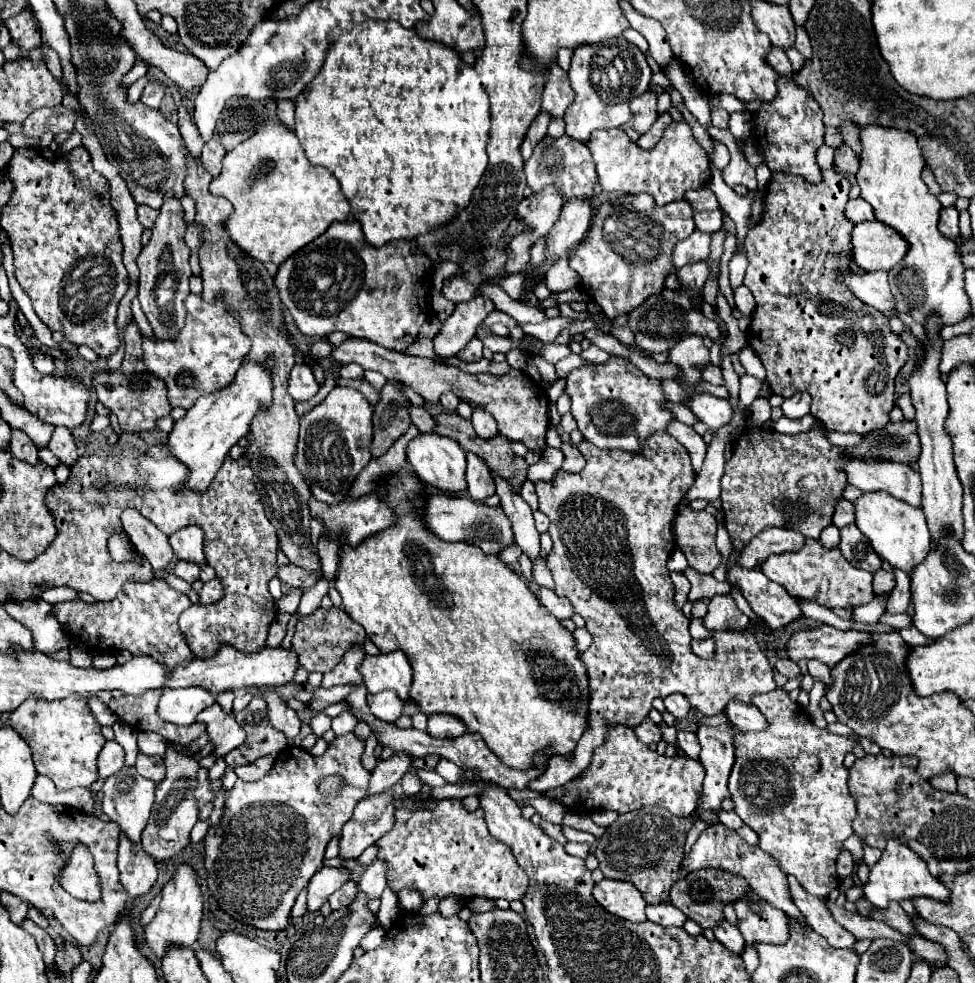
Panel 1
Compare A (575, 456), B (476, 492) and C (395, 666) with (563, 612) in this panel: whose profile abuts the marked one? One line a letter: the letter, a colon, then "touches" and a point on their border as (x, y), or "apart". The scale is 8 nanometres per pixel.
A: apart
B: apart
C: apart

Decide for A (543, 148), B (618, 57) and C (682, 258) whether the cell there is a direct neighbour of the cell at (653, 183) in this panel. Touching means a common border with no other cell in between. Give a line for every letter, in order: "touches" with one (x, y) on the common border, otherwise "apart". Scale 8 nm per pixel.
A: touches (593, 163)
B: touches (602, 128)
C: apart

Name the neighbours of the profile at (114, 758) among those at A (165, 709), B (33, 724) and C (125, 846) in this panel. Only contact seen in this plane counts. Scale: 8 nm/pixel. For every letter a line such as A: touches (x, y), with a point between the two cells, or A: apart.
A: apart
B: touches (97, 759)
C: apart

